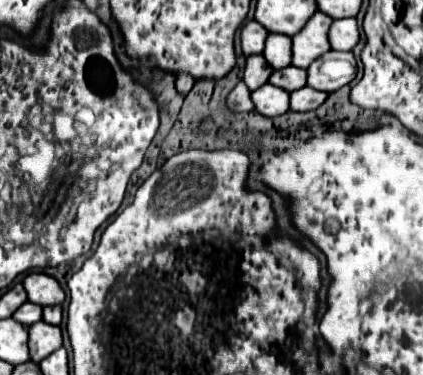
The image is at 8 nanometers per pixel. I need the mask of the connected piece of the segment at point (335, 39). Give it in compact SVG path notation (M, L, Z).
M355 18L335 20L329 30L329 42L333 50L353 50L359 42L359 28Z

